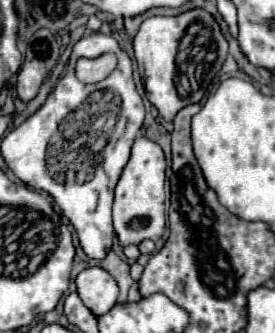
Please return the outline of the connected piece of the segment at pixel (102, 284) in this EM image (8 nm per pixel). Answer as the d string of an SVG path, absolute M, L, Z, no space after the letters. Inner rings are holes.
M101 267L83 269L77 275L75 285L77 285L77 293L81 301L95 317L101 317L117 303L119 287L115 279Z

